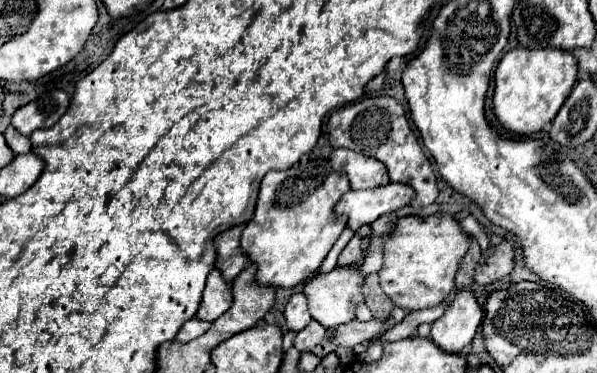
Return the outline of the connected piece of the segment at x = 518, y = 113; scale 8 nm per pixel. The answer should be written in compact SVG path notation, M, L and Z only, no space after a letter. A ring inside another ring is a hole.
M514 48L498 62L494 72L492 112L500 126L516 136L530 136L548 126L578 82L578 66L570 52Z

